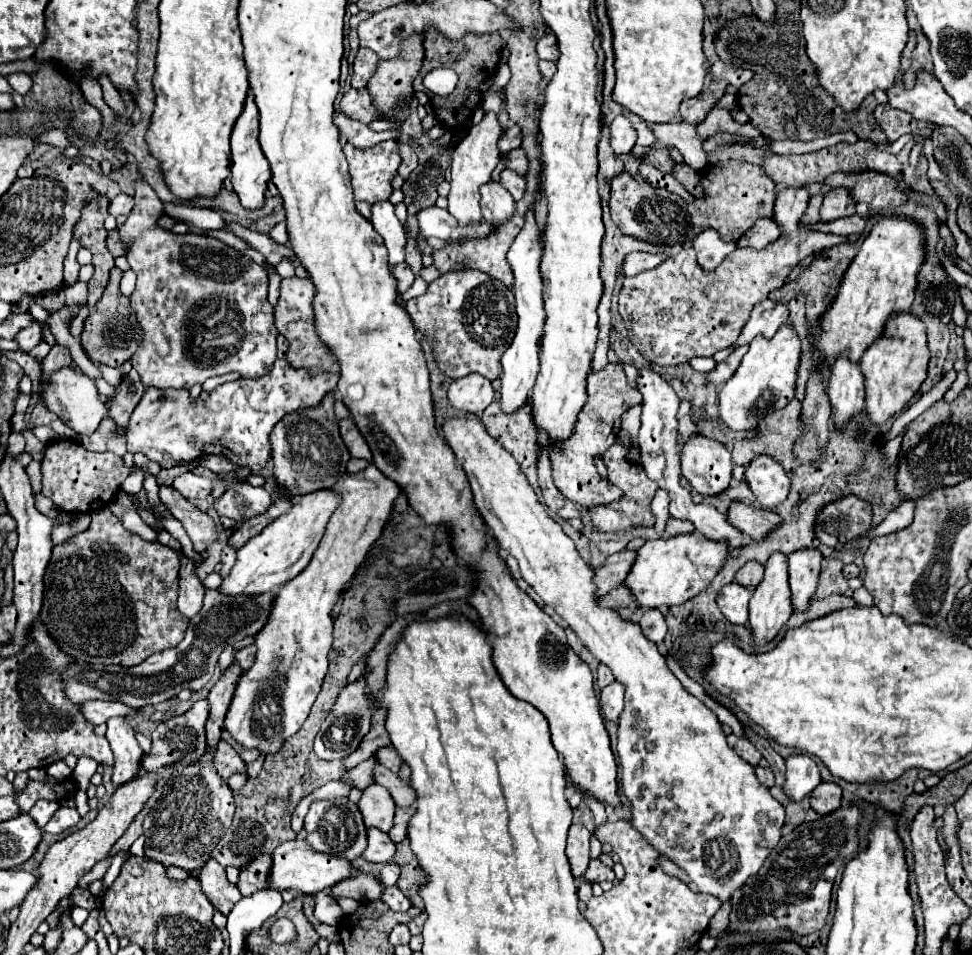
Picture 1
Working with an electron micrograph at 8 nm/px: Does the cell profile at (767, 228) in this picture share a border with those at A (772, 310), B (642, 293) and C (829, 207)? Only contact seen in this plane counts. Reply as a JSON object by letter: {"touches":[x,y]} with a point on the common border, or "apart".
{"A":"apart","B":{"touches":[760,248]},"C":"apart"}

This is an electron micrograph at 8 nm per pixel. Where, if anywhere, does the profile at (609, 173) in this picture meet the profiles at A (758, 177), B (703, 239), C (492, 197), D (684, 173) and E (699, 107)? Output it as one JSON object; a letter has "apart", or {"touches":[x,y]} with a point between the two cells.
{"A":{"touches":[617,175]},"B":"apart","C":"apart","D":"apart","E":"apart"}

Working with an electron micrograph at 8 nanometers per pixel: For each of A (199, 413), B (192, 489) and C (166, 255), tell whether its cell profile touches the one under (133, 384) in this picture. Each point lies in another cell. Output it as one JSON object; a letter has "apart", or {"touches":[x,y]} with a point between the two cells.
{"A":{"touches":[135,407]},"B":"apart","C":{"touches":[139,377]}}

